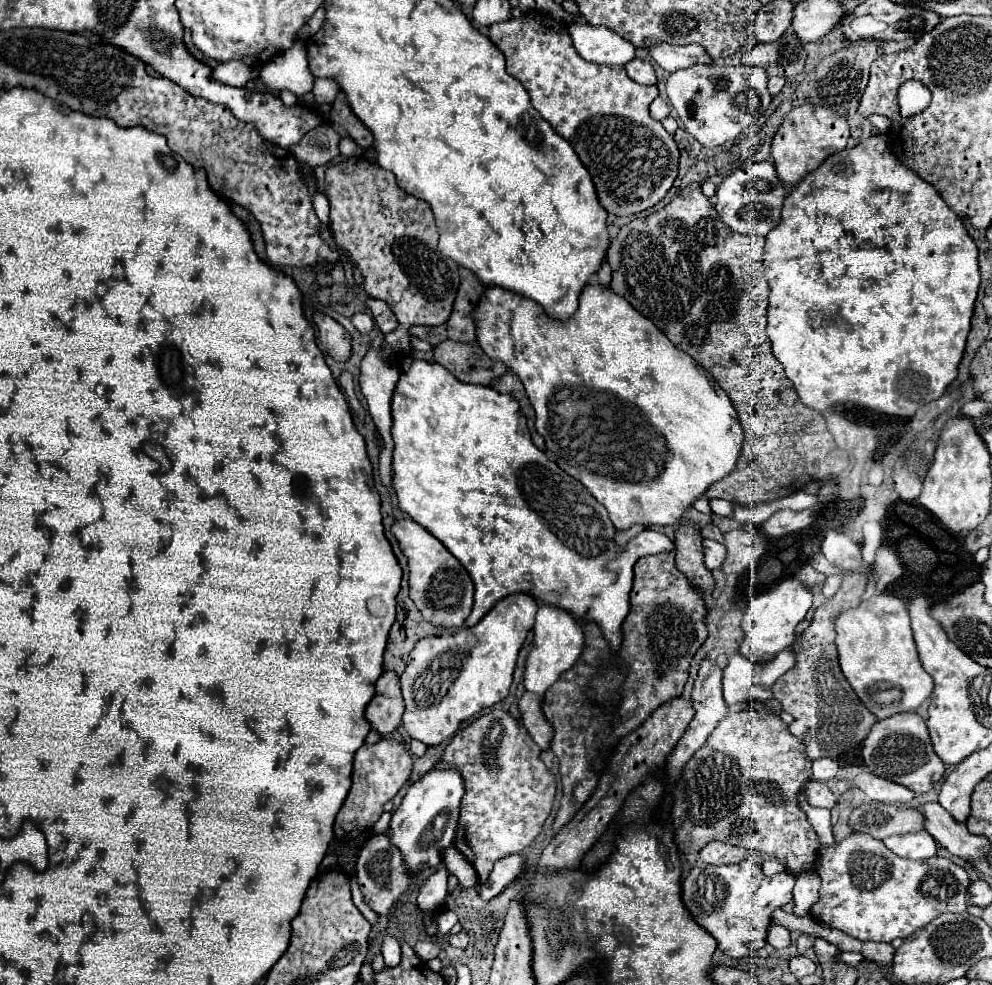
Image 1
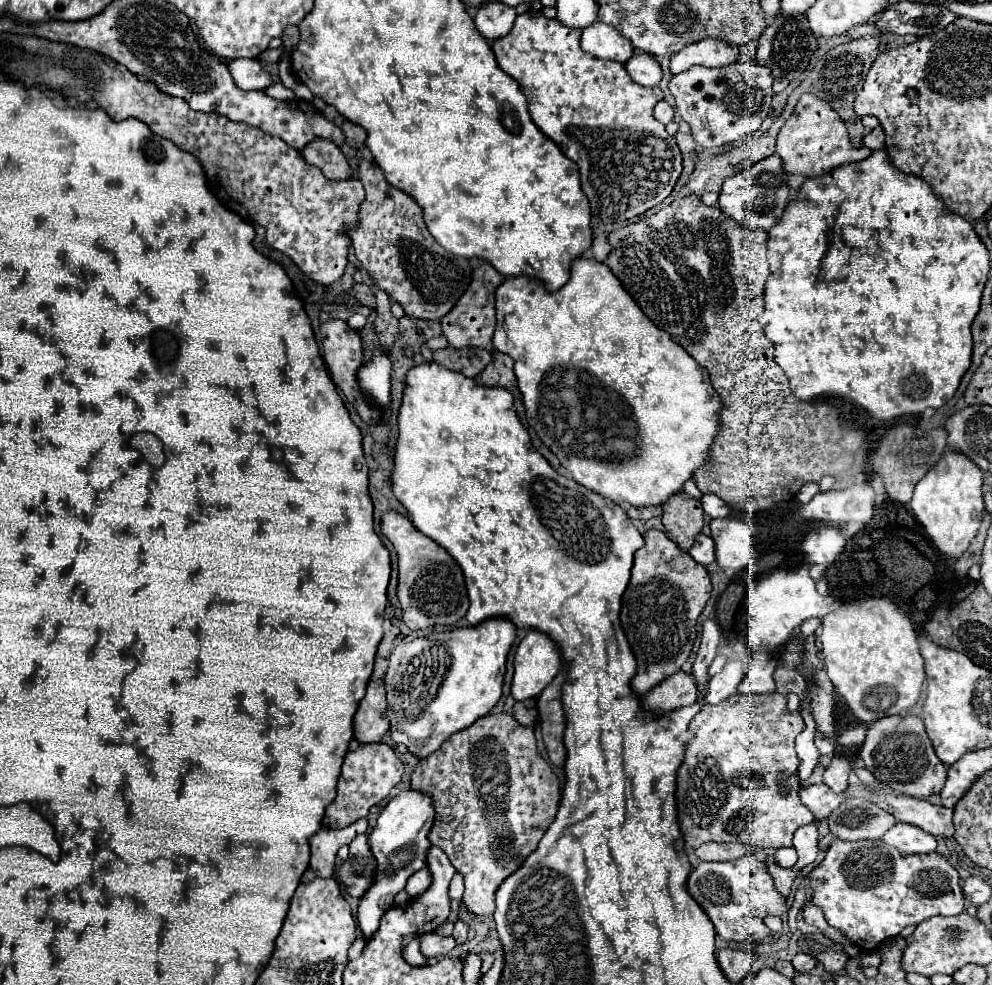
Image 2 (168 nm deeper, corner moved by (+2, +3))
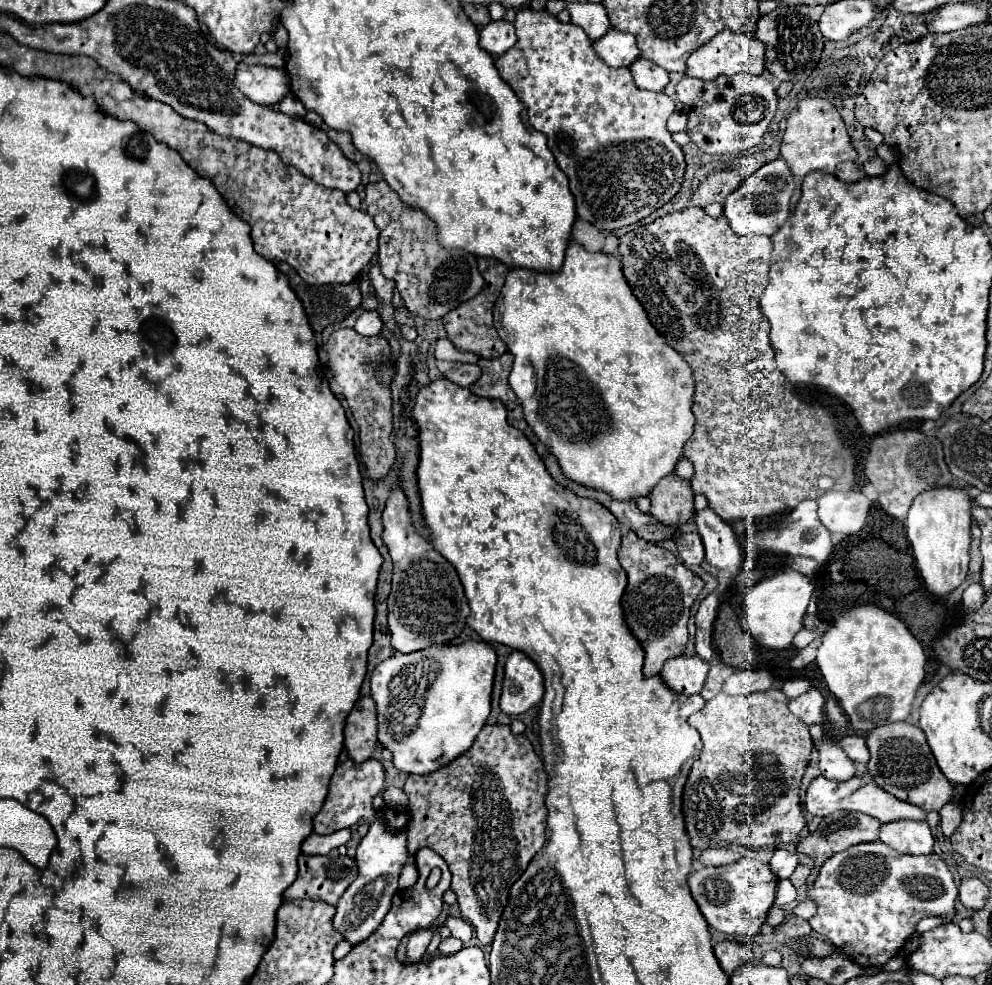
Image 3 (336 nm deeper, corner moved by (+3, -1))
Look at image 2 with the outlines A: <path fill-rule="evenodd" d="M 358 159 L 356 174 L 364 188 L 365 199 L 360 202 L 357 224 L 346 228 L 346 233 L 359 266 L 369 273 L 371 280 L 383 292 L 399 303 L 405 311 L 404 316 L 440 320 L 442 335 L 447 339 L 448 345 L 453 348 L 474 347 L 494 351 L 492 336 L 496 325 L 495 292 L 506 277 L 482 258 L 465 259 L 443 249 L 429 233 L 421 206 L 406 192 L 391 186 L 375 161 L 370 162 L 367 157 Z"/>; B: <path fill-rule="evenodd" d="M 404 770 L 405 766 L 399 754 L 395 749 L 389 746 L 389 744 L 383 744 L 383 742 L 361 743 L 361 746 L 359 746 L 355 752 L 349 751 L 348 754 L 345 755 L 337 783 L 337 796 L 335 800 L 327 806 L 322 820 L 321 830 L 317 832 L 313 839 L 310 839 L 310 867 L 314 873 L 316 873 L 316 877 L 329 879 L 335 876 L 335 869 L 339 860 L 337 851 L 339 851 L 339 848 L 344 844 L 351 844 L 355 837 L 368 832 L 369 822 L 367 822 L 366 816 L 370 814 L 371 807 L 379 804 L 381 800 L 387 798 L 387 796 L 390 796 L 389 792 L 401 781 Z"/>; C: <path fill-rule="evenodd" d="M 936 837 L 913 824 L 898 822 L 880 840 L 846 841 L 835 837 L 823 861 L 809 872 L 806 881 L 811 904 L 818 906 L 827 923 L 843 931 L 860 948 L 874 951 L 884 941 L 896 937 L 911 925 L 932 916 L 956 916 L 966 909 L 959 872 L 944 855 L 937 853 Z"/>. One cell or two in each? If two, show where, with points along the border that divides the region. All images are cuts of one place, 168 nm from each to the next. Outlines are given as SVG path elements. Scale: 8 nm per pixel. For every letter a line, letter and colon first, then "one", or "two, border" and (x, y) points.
A: two, border (468, 259), (468, 265), (471, 270), (468, 285), (448, 312), (439, 319)
B: two, border (365, 818), (360, 818), (342, 828), (322, 827)
C: two, border (882, 839), (906, 854), (935, 851)

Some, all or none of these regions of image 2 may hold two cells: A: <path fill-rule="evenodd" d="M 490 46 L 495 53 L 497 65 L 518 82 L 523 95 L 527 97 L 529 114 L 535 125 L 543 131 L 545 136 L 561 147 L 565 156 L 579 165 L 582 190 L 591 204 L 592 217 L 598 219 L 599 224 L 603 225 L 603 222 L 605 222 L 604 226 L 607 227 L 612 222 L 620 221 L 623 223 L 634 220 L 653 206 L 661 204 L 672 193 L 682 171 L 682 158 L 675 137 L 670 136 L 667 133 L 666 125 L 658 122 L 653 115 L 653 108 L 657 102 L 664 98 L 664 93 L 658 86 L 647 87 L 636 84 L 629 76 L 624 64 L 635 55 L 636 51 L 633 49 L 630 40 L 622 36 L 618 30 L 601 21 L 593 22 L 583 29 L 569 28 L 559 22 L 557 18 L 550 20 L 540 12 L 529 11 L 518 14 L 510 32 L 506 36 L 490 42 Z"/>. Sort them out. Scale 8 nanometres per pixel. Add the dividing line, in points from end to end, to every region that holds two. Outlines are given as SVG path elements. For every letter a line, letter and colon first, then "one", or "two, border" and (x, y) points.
A: two, border (582, 29), (579, 47), (584, 52), (594, 57), (616, 60), (623, 65)

